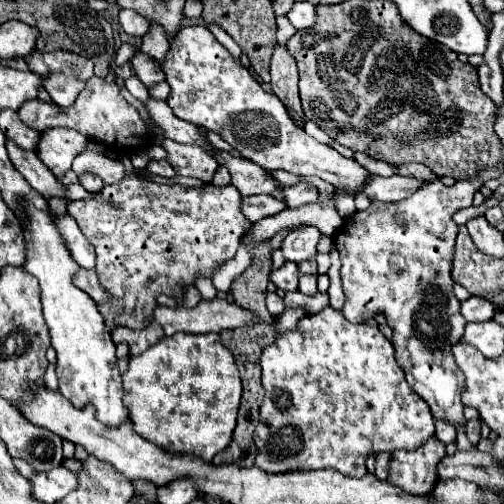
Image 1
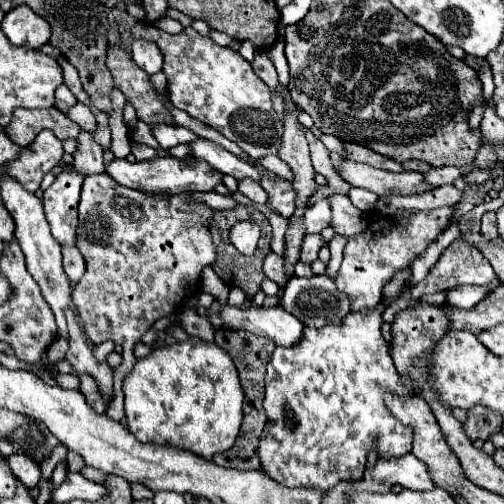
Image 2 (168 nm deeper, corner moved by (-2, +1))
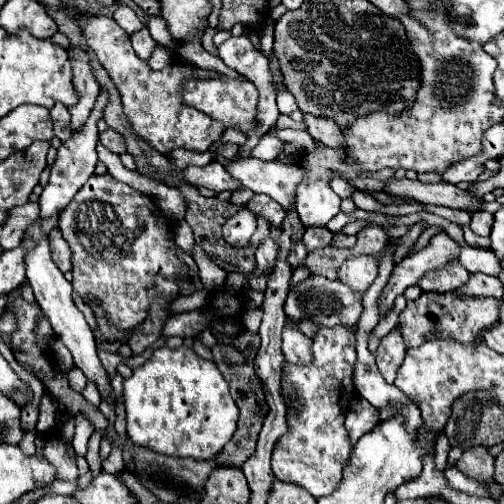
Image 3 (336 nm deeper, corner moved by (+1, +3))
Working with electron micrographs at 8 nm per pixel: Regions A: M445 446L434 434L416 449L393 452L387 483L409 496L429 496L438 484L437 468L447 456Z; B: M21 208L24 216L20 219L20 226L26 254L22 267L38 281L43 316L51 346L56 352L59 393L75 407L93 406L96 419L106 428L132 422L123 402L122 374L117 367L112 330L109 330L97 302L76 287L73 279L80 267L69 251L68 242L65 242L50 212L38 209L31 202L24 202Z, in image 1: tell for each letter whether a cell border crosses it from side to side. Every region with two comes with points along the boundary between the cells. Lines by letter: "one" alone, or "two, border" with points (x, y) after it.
A: one
B: one

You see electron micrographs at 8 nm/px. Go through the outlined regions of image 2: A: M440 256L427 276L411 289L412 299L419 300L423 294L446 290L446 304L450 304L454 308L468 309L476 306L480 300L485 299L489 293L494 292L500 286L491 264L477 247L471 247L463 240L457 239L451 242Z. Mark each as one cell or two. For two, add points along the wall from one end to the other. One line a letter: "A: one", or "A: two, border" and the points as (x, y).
A: two, border (496, 280), (493, 279), (485, 284), (462, 284), (446, 290)

